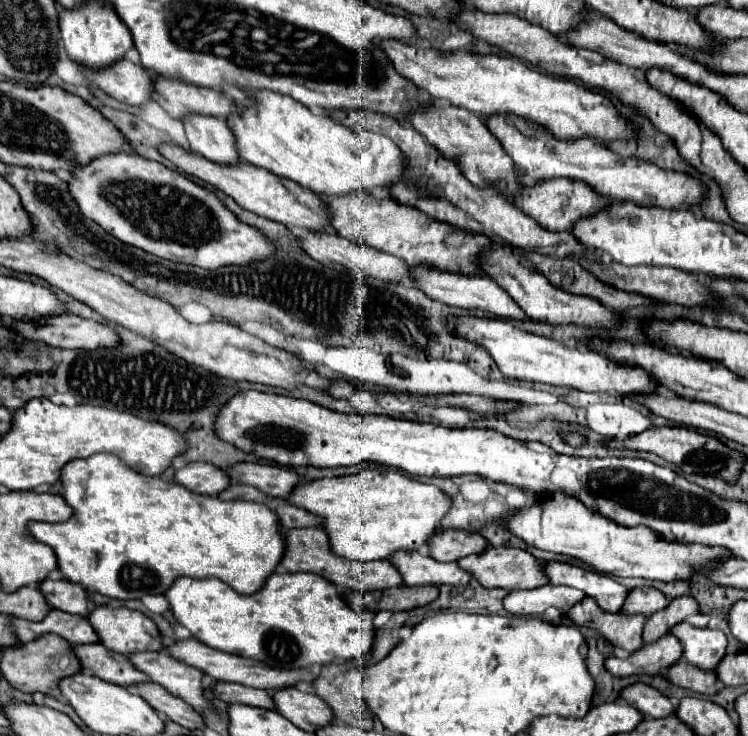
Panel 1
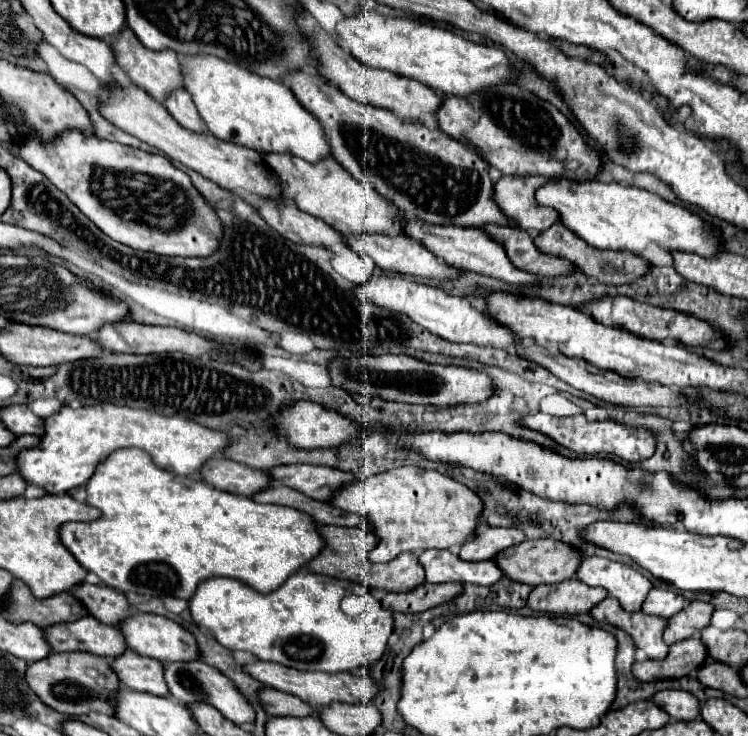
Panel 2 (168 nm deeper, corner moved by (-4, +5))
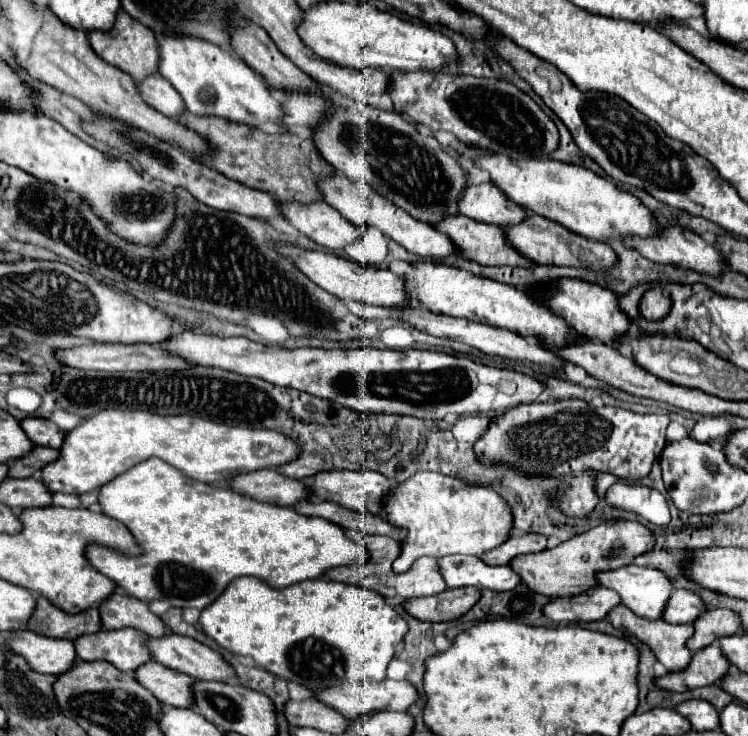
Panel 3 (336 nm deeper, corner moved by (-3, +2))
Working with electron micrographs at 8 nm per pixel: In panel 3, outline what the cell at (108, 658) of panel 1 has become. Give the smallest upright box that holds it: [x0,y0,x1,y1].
[134,661,194,709]

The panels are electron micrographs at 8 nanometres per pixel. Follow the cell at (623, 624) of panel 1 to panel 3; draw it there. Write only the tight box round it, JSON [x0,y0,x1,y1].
[608,605,694,671]

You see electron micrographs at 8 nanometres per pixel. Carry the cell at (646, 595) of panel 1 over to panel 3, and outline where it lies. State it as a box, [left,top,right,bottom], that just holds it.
[664,589,704,625]

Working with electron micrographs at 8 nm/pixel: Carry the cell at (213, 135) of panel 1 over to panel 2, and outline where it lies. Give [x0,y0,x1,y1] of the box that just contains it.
[165,90,207,132]

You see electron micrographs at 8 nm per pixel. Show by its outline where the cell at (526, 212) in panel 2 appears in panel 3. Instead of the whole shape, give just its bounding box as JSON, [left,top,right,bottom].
[458,183,526,227]

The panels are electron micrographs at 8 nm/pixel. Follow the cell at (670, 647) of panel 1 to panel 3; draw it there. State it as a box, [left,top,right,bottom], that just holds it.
[656,645,730,693]

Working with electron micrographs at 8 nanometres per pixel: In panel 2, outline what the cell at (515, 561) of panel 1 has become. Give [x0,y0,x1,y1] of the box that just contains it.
[493,538,579,586]

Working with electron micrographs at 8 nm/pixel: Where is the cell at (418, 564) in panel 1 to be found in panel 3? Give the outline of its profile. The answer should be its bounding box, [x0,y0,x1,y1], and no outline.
[440,555,522,591]

